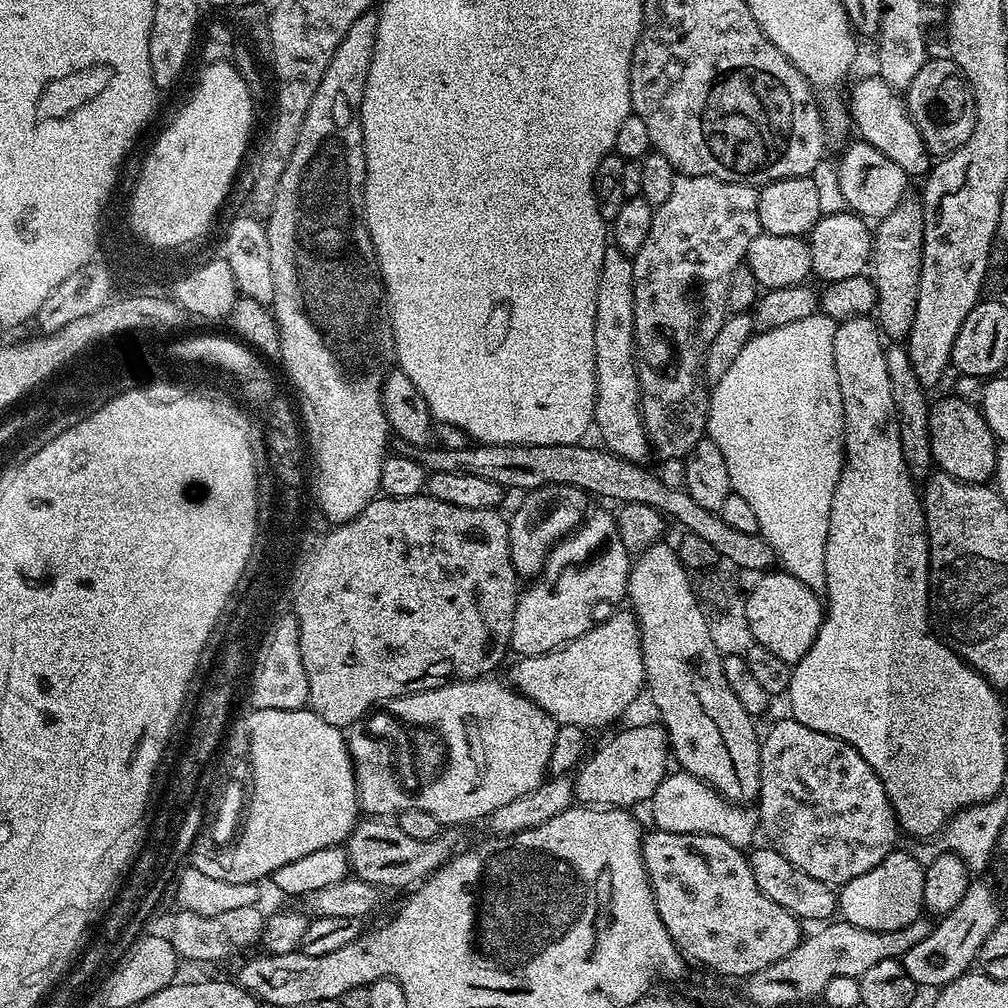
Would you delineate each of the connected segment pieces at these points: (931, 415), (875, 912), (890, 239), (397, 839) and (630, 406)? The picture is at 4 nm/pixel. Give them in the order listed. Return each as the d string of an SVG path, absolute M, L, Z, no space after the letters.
M948 394L945 400L940 400L928 409L928 421L930 422L930 446L932 447L932 459L939 471L954 477L967 484L987 485L996 474L996 450L998 441L993 436L990 426L986 426L984 414L975 404L970 404L960 399L955 394Z
M894 850L874 870L850 878L838 892L838 912L848 924L862 926L862 930L898 930L921 919L924 899L924 868L911 851Z
M909 194L904 197L904 200L898 205L894 206L894 211L886 214L886 218L882 218L875 225L874 235L872 238L872 258L870 261L870 279L872 284L876 287L876 307L874 309L874 319L883 335L892 342L907 341L910 334L910 326L914 326L914 310L918 306L918 282L922 278L922 254L924 253L924 206L919 195Z
M384 818L361 819L346 841L351 875L364 883L372 884L377 890L383 888L408 890L427 880L433 872L438 871L443 864L457 855L461 847L460 839L465 832L463 827L448 826L434 838L422 840L410 838L410 834L400 829L399 823L387 824L388 822Z
M610 246L602 258L602 274L598 278L598 298L594 314L594 362L596 363L596 415L595 431L600 431L603 447L615 456L637 462L647 461L650 456L648 433L644 431L644 416L640 412L640 383L636 373L634 347L634 274L632 257Z

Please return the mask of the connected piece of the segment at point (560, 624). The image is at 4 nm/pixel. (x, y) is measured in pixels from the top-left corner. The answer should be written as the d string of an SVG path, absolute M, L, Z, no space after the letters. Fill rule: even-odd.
M589 511L585 515L583 526L575 532L564 537L548 554L544 562L544 568L539 576L531 581L528 589L519 593L516 609L514 610L514 626L512 627L511 651L517 657L537 656L553 652L555 648L561 648L569 644L574 638L578 638L588 631L594 623L592 611L605 600L608 604L616 604L623 601L628 594L628 569L630 567L630 553L626 546L622 546L622 538L618 538L616 529L616 517L610 511Z

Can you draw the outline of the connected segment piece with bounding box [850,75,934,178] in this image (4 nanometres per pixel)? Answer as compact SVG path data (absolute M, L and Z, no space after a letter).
M875 75L858 81L852 88L850 120L854 128L860 131L857 132L859 139L882 150L882 154L886 154L890 162L902 166L902 170L909 178L927 177L934 163L934 157L929 152L926 142L922 142L922 134L918 134L911 116L908 115L908 106L902 99L901 93L886 86L886 82L882 82Z

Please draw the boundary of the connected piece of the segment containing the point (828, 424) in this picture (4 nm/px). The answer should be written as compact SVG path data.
M817 314L810 318L802 318L798 322L790 322L790 326L778 326L769 332L756 332L752 339L746 342L746 346L742 346L742 354L734 358L730 370L726 370L726 374L722 374L722 378L715 381L708 401L706 429L707 439L714 441L718 450L722 450L722 458L726 458L726 470L730 474L732 491L746 498L746 503L754 509L760 527L759 535L772 547L772 552L782 565L783 571L798 578L802 586L810 586L812 593L819 597L823 597L826 590L826 534L830 530L830 506L834 490L838 486L840 471L844 468L844 407L838 386L838 370L834 366L836 326L837 321L831 320L829 316Z

